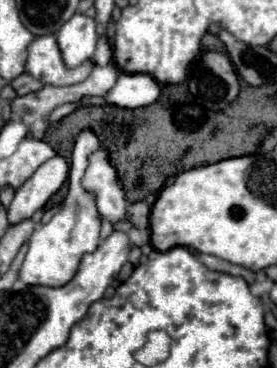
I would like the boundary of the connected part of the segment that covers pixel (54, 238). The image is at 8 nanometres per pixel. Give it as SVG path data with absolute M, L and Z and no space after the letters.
M91 130L81 132L73 148L73 162L69 172L69 194L61 204L59 212L47 224L39 226L29 240L29 250L19 270L19 280L23 280L29 286L39 284L39 286L57 288L67 284L75 276L81 256L85 252L95 252L95 248L101 244L101 216L99 210L95 208L95 196L91 196L91 192L87 192L81 186L83 172L87 170L87 156L91 156L95 148L99 148L99 138Z

